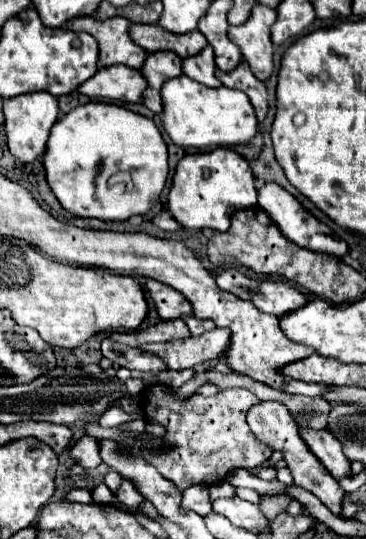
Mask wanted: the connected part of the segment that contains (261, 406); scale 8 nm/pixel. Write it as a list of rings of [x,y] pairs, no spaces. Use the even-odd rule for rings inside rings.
[[[260,401],[256,407],[252,407],[252,411],[248,411],[248,425],[252,429],[252,433],[262,441],[268,443],[268,447],[272,447],[274,451],[280,451],[284,455],[284,461],[294,477],[294,483],[308,489],[310,493],[314,493],[334,515],[340,515],[340,503],[344,497],[344,491],[340,489],[340,485],[336,483],[336,479],[332,479],[332,475],[318,463],[318,459],[308,451],[306,443],[300,439],[298,435],[298,425],[294,423],[292,415],[288,415],[288,409],[284,407],[284,403],[276,403],[276,401]]]

